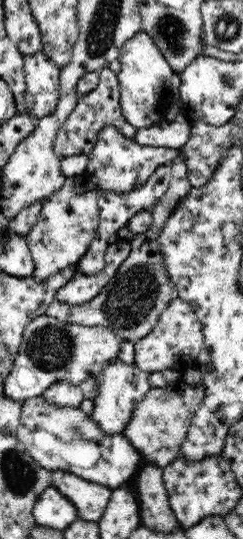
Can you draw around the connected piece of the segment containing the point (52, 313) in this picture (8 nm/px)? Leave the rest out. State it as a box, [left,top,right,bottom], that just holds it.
[46,156,192,343]

